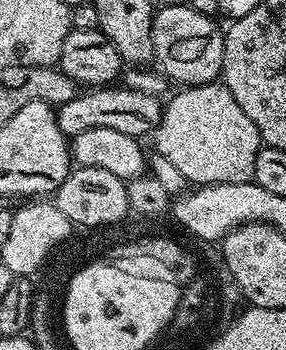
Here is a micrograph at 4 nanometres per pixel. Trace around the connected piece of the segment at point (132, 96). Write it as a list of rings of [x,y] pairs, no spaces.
[[[107,84],[101,88],[86,88],[75,93],[72,100],[57,107],[58,127],[60,132],[72,139],[88,128],[112,128],[116,132],[124,132],[124,136],[132,136],[139,140],[153,135],[162,119],[163,103],[153,94],[130,90],[125,84]]]

